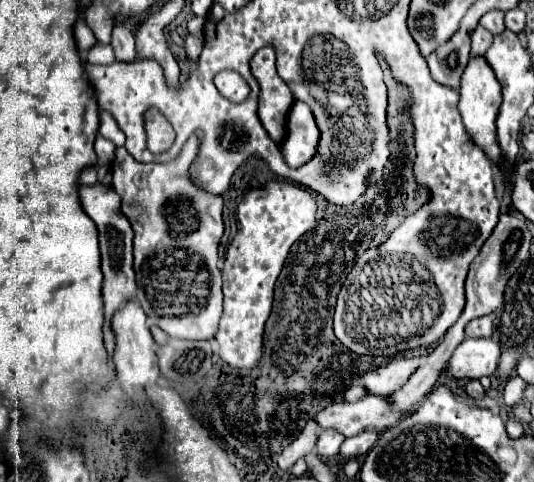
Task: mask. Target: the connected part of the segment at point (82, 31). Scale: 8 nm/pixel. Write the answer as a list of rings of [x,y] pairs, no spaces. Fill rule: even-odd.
[[[79,19],[79,21],[77,21],[77,25],[75,25],[75,39],[77,39],[79,51],[81,51],[81,55],[83,55],[83,57],[85,57],[85,55],[87,55],[87,51],[97,43],[97,39],[95,39],[93,31],[87,27],[87,23],[85,23],[83,19]]]

